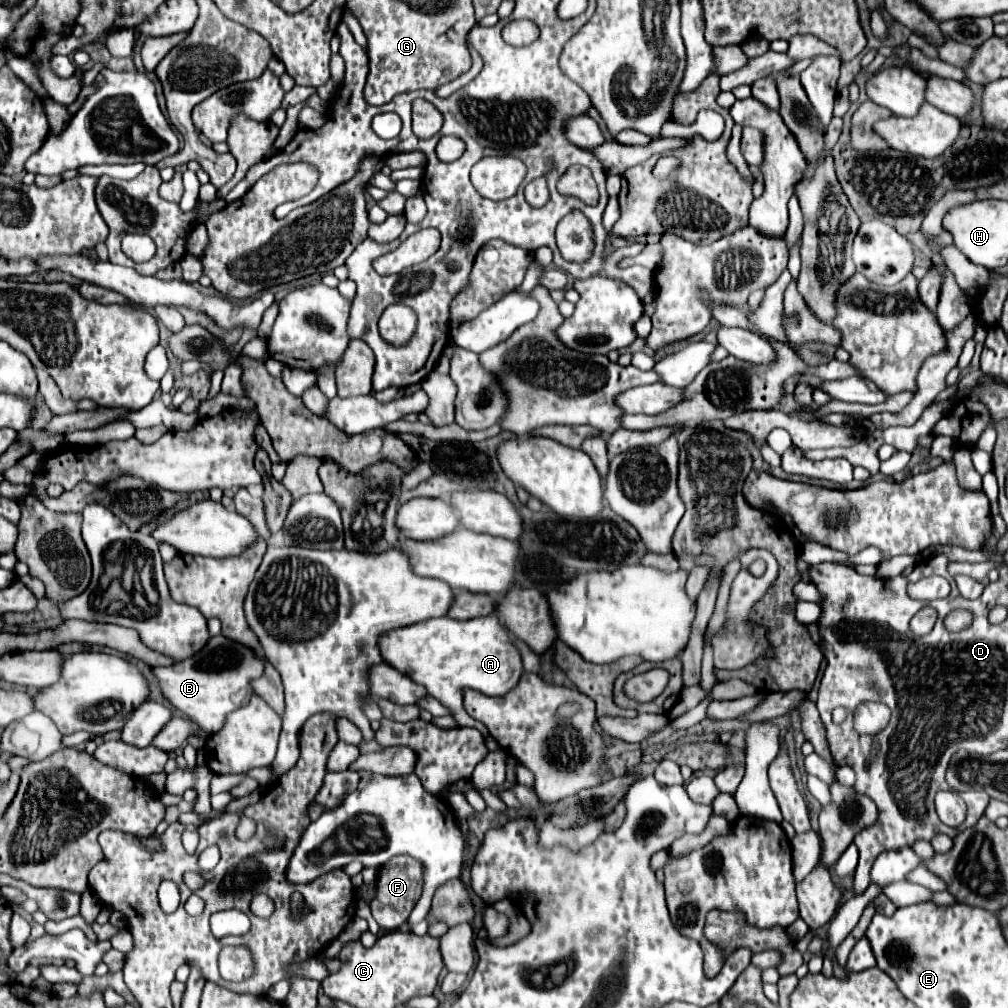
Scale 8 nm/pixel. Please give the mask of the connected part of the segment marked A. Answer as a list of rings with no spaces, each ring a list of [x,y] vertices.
[[[495,615],[469,621],[455,621],[449,617],[427,619],[415,623],[415,627],[401,627],[381,635],[379,649],[385,663],[427,687],[427,693],[451,711],[451,717],[459,726],[475,728],[485,737],[489,735],[485,725],[471,718],[464,709],[461,689],[469,687],[489,697],[505,695],[517,685],[519,675],[523,673],[521,655],[511,645],[505,627],[499,625]]]

